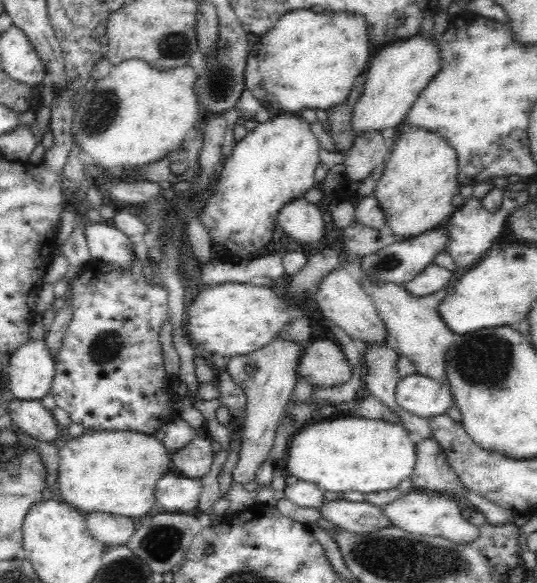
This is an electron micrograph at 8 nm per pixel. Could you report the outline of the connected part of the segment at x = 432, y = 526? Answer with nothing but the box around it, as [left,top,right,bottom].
[382,490,479,544]

